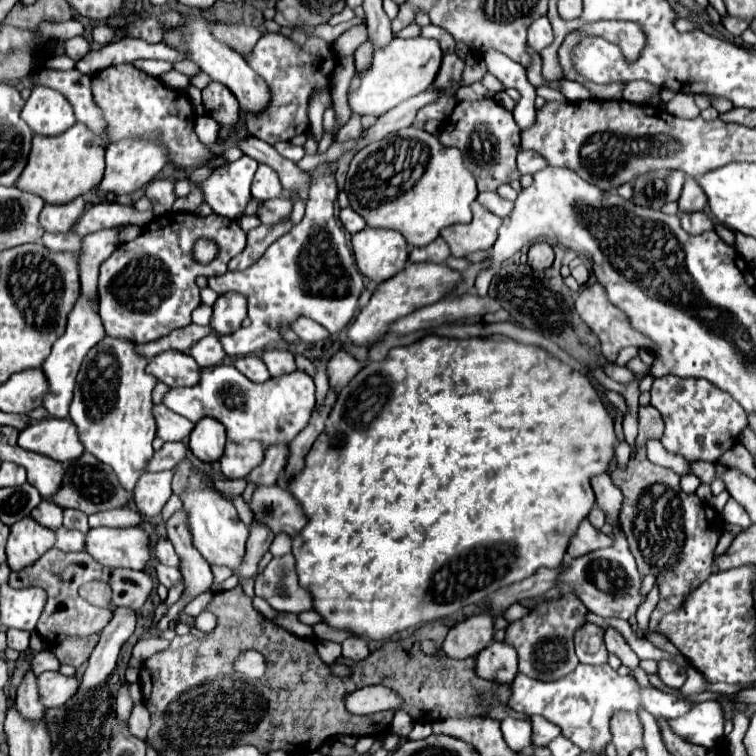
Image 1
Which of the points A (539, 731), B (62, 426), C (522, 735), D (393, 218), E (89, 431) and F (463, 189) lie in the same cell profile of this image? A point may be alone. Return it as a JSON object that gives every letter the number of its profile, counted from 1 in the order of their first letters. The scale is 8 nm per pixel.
{"A":1,"B":2,"C":3,"D":4,"E":5,"F":4}

